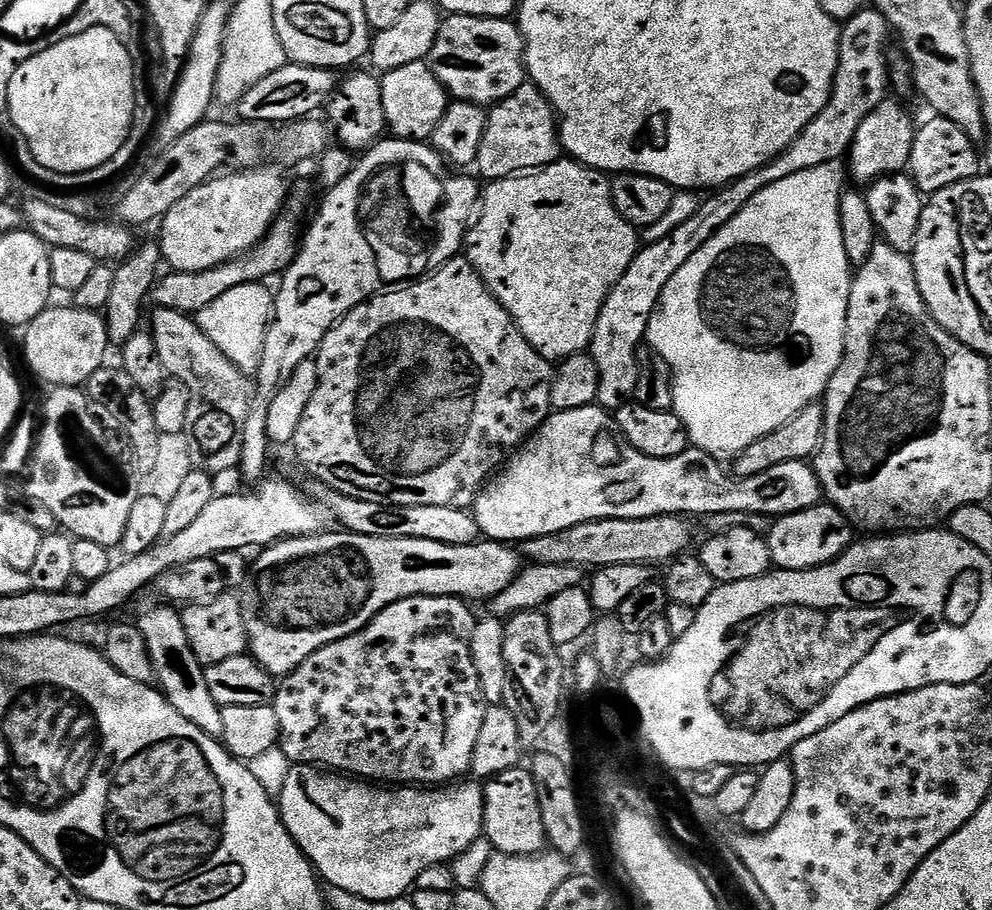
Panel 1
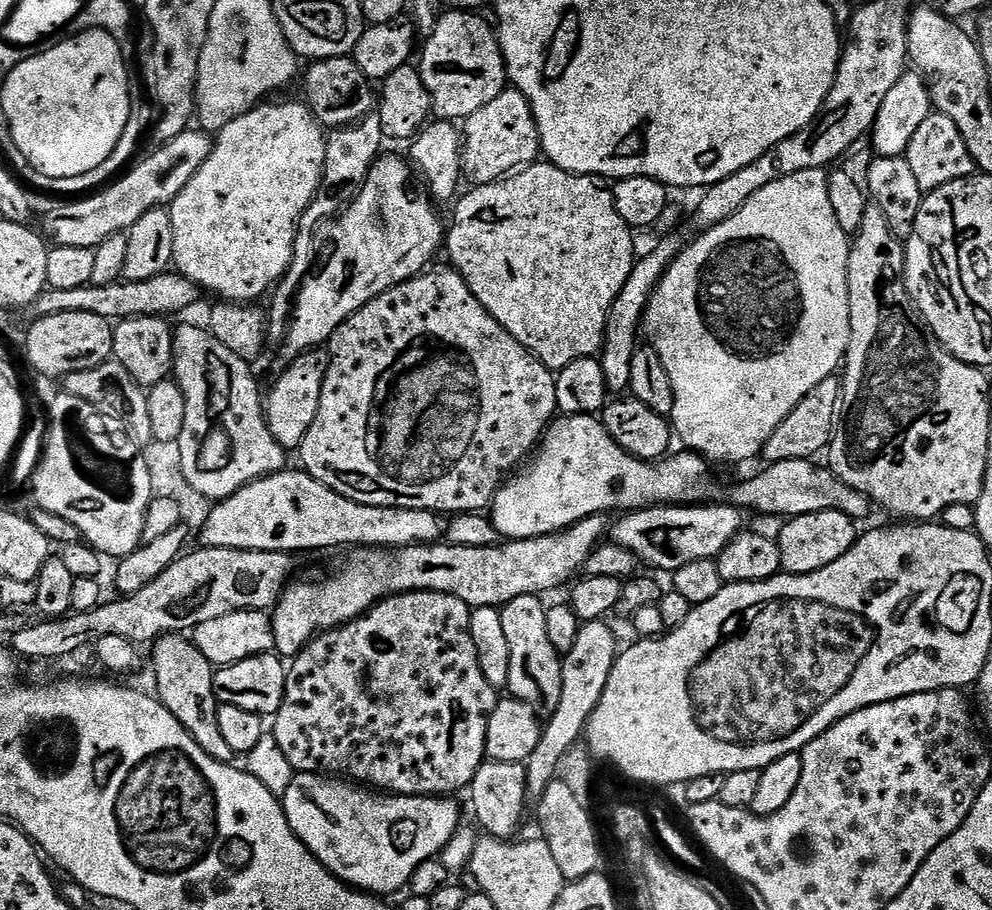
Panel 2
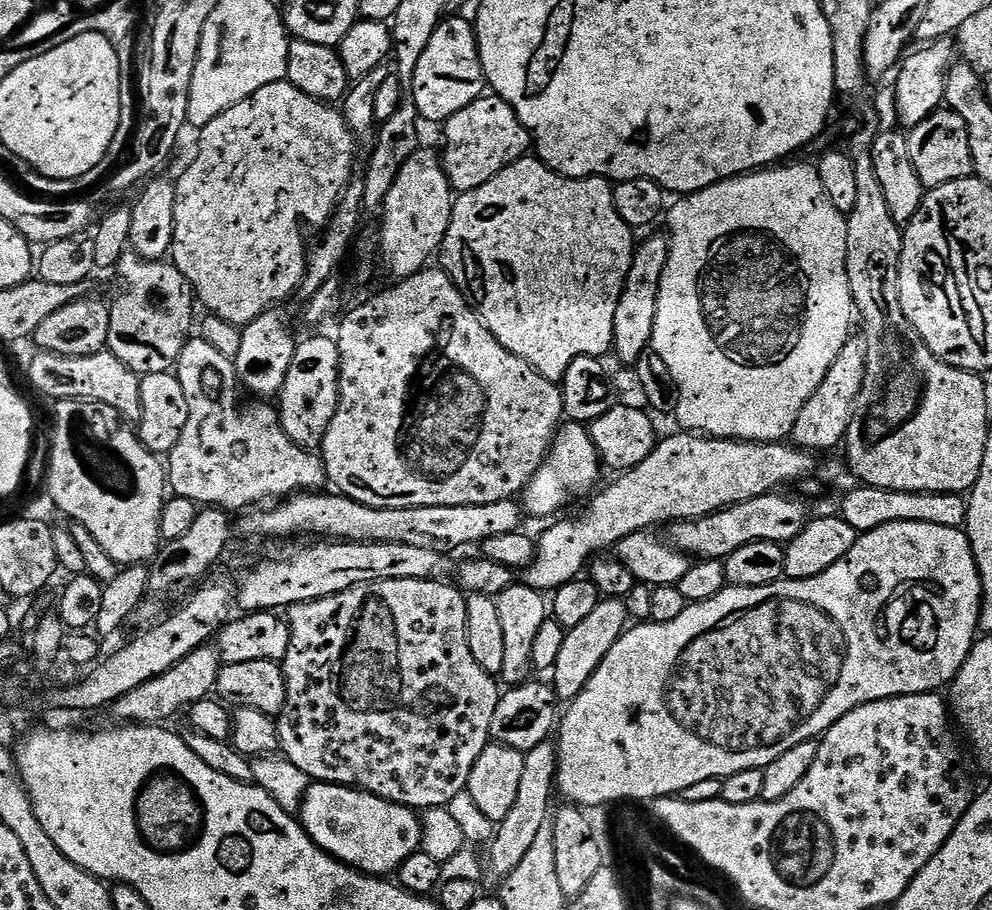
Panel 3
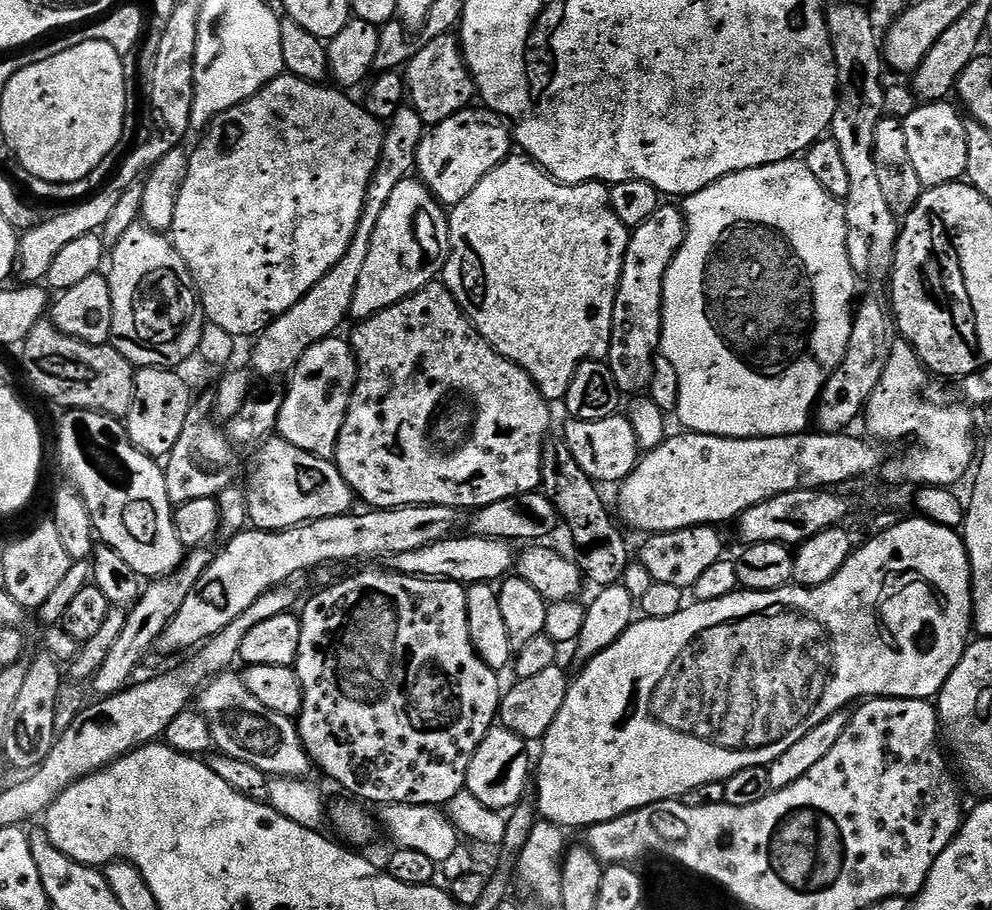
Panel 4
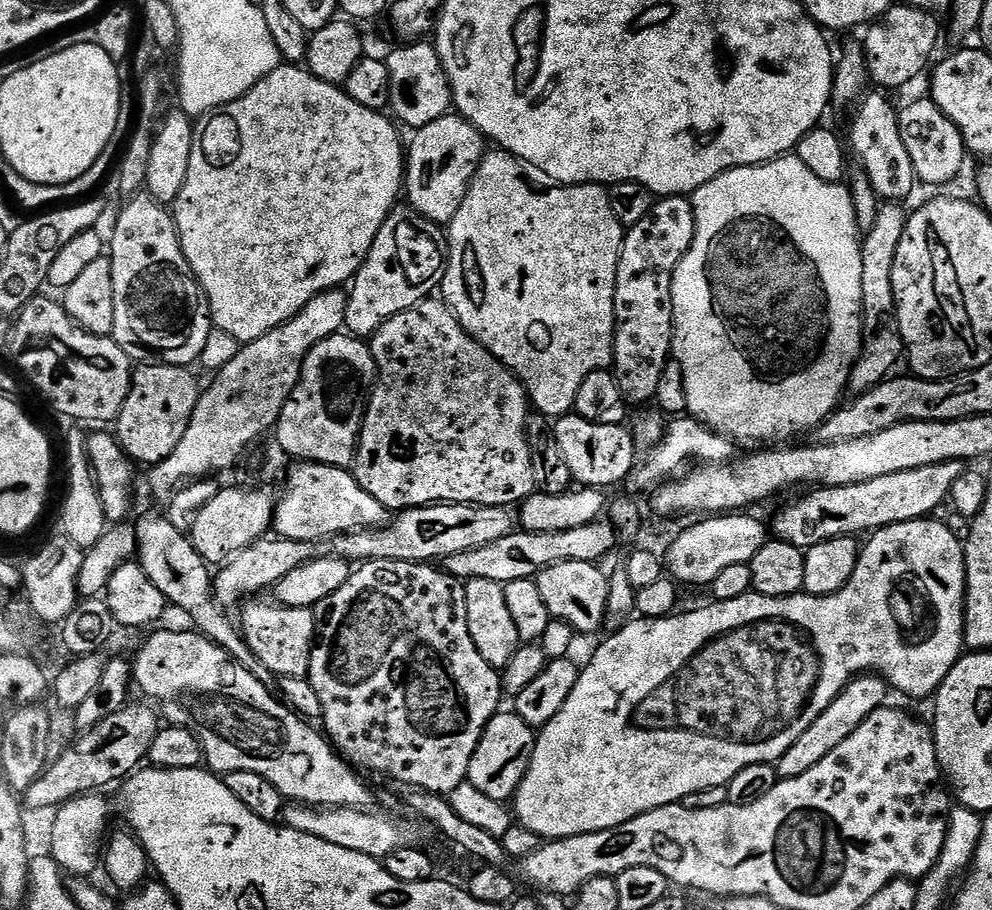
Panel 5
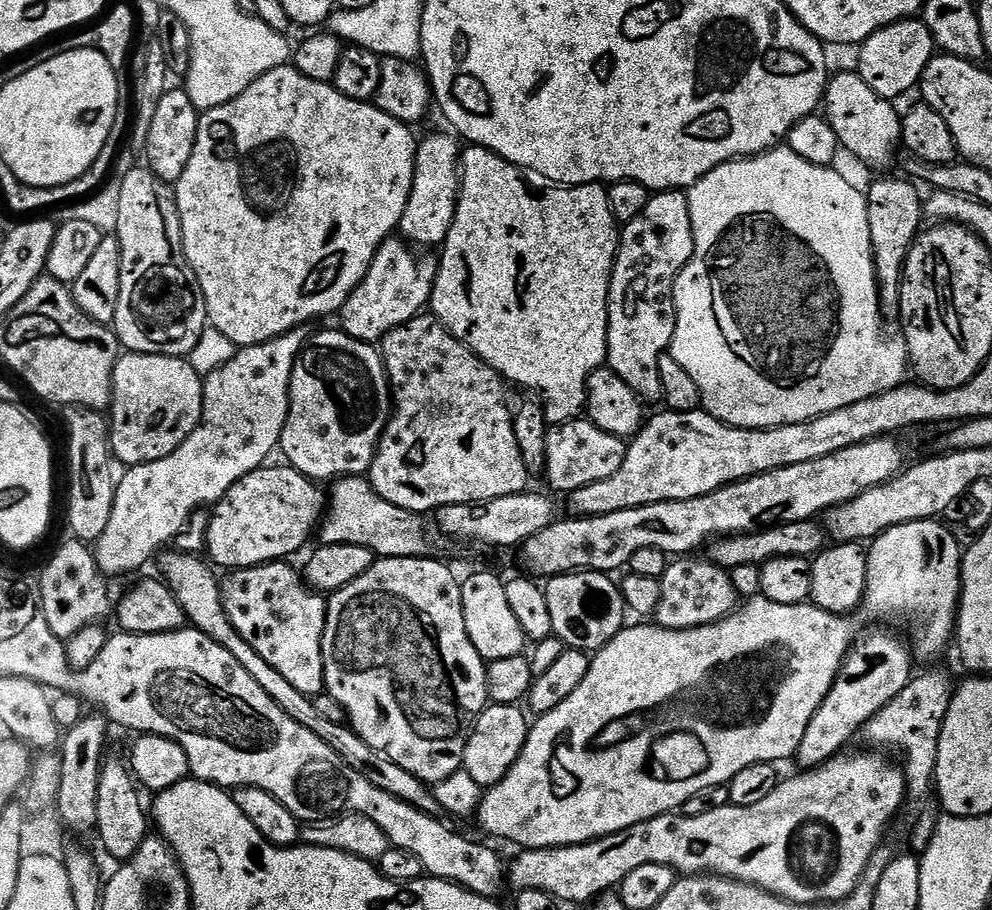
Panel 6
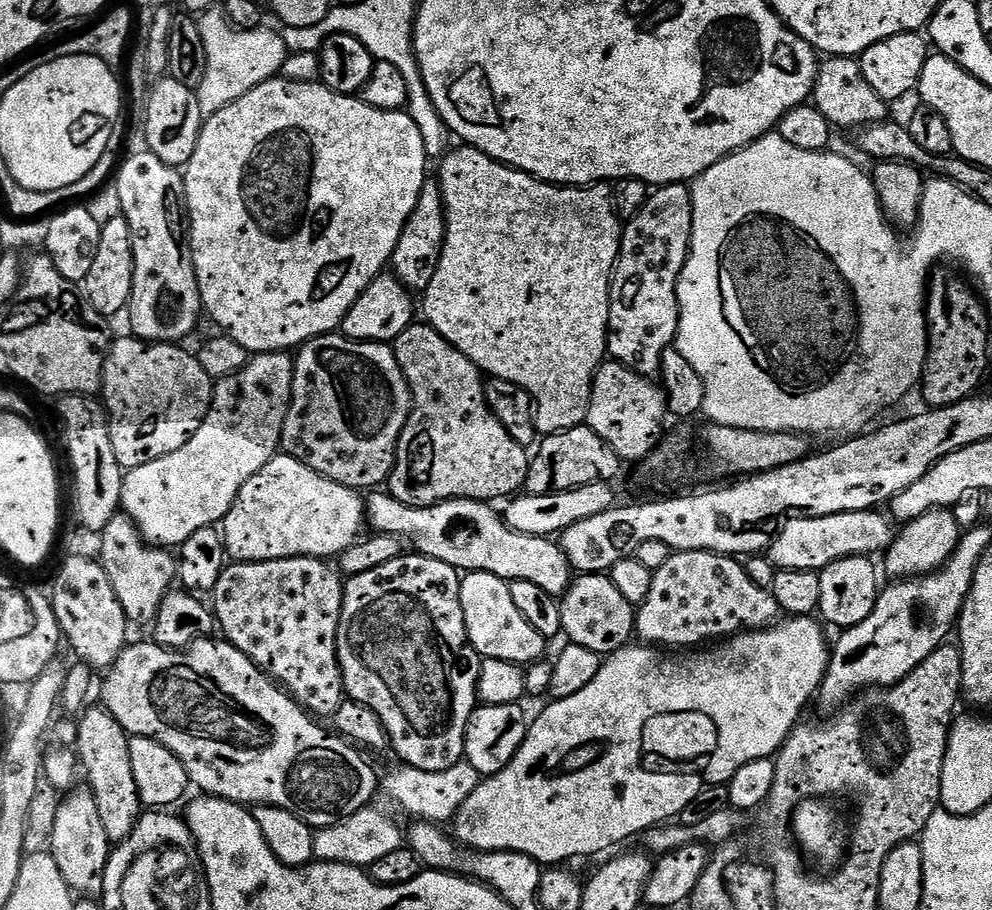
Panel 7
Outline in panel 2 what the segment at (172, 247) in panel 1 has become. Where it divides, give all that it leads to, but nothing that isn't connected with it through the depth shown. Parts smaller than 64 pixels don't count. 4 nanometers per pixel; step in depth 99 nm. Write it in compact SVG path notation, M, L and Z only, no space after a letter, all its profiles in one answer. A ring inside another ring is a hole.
M284 100L281 104L261 102L215 133L212 153L170 205L175 271L193 280L205 293L220 296L216 298L221 301L256 302L252 300L284 279L292 263L292 249L298 244L296 224L298 228L304 211L323 185L326 129L316 121L307 103L297 100Z

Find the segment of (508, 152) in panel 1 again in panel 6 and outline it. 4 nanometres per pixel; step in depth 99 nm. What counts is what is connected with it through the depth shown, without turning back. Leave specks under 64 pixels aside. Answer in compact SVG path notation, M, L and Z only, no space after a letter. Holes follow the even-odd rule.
M436 132L425 140L423 137L417 143L414 182L398 229L399 235L407 243L413 246L421 244L424 247L421 249L424 250L439 249L446 242L450 226L454 222L456 201L460 195L461 177L458 173L461 171L462 148L455 135L444 132Z

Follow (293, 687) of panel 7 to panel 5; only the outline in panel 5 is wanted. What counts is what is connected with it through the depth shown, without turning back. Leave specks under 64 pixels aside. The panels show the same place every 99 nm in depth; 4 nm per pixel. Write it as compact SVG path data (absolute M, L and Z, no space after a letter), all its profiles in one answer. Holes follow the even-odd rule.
M257 599L244 612L242 635L250 650L272 672L273 677L305 678L310 666L312 645L316 642L316 614L311 608L291 608Z

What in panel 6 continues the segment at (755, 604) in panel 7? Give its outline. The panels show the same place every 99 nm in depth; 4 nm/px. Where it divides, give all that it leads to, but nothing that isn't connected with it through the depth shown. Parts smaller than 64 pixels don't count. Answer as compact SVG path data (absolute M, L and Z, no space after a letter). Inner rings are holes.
M676 558L660 575L662 602L658 602L655 623L666 630L690 630L726 618L738 607L738 597L729 569L720 568L706 558Z

